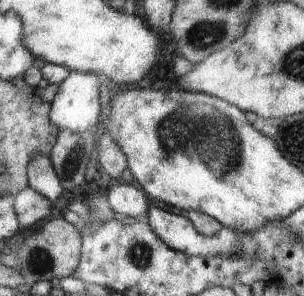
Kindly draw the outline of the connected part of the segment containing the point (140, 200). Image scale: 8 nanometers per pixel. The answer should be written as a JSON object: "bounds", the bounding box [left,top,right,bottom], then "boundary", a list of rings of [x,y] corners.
{"bounds":[108,183,149,219],"boundary":[[[124,183],[113,184],[108,190],[108,202],[111,210],[118,217],[144,219],[148,213],[149,198],[143,190]]]}

